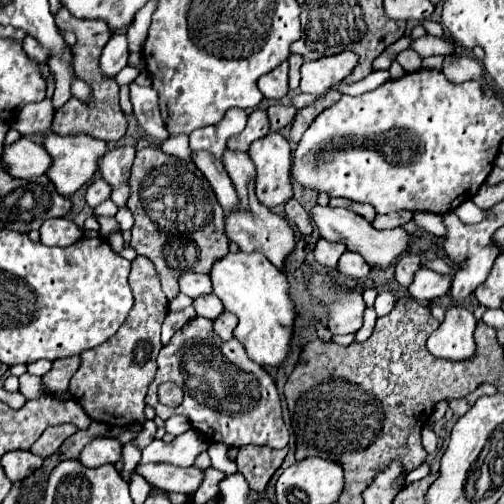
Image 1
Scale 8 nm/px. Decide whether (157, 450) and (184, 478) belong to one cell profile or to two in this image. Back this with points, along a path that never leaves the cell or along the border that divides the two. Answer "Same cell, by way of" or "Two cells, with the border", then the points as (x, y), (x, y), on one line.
Two cells, with the border (138, 466), (147, 465), (151, 462), (166, 462), (178, 467), (186, 468), (191, 467), (194, 464)

